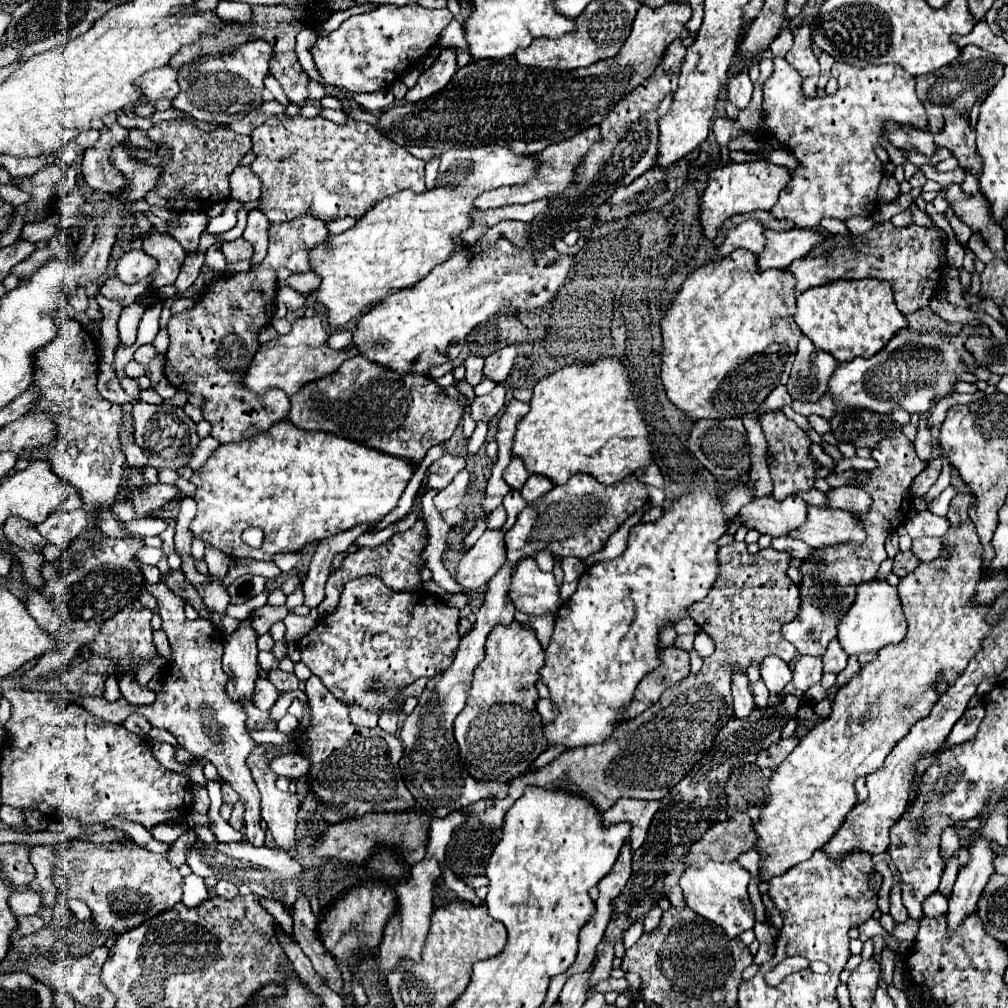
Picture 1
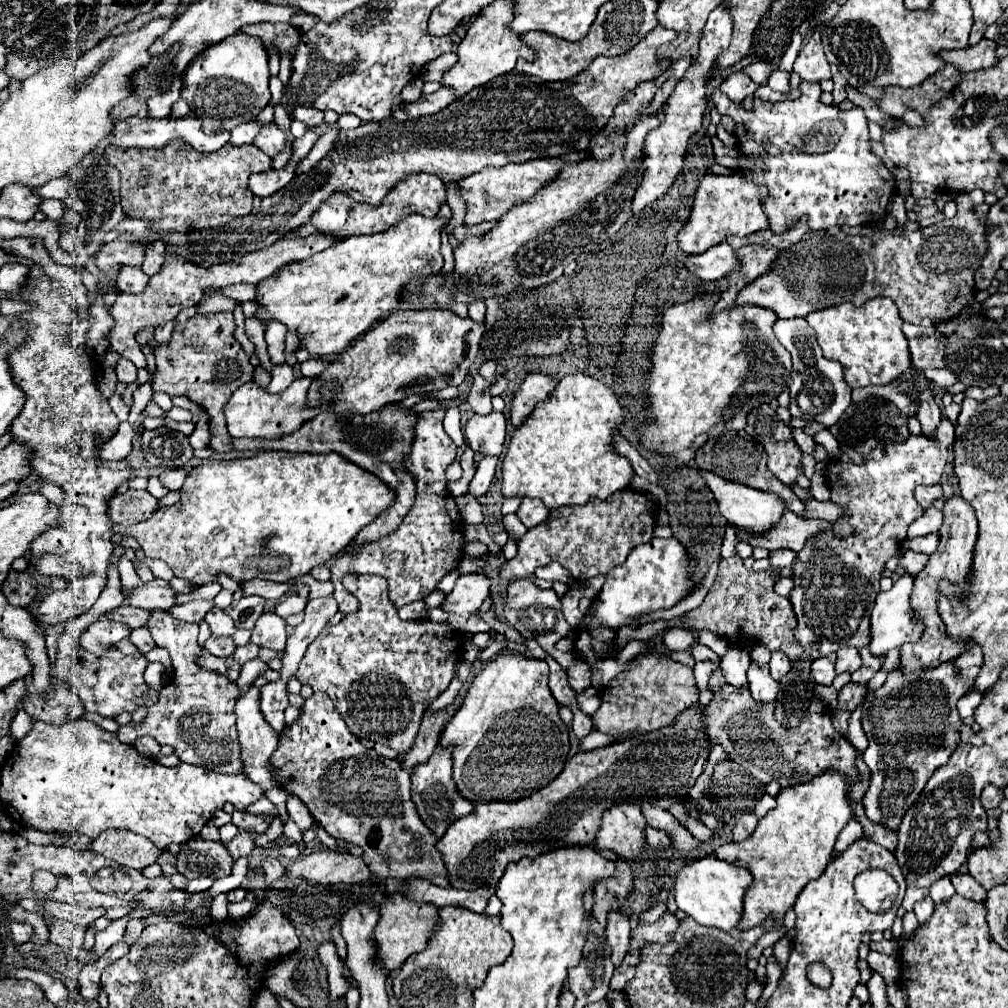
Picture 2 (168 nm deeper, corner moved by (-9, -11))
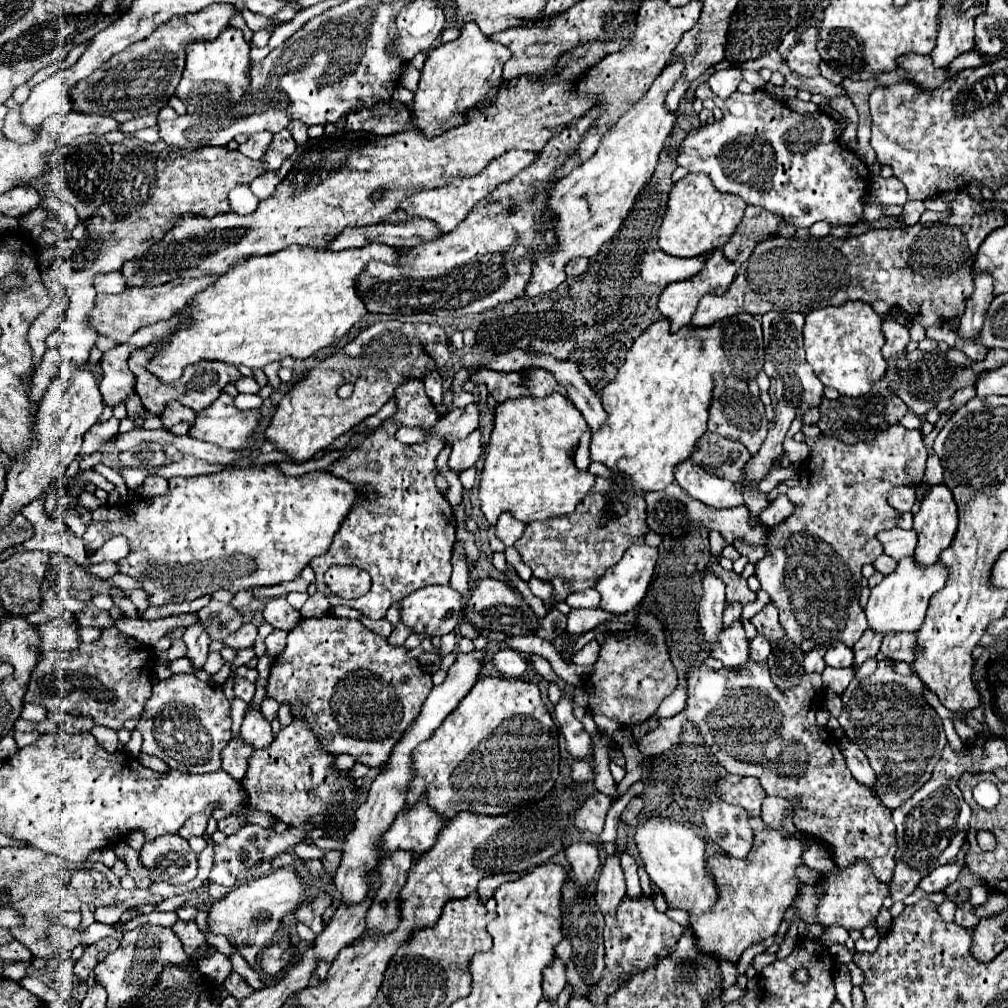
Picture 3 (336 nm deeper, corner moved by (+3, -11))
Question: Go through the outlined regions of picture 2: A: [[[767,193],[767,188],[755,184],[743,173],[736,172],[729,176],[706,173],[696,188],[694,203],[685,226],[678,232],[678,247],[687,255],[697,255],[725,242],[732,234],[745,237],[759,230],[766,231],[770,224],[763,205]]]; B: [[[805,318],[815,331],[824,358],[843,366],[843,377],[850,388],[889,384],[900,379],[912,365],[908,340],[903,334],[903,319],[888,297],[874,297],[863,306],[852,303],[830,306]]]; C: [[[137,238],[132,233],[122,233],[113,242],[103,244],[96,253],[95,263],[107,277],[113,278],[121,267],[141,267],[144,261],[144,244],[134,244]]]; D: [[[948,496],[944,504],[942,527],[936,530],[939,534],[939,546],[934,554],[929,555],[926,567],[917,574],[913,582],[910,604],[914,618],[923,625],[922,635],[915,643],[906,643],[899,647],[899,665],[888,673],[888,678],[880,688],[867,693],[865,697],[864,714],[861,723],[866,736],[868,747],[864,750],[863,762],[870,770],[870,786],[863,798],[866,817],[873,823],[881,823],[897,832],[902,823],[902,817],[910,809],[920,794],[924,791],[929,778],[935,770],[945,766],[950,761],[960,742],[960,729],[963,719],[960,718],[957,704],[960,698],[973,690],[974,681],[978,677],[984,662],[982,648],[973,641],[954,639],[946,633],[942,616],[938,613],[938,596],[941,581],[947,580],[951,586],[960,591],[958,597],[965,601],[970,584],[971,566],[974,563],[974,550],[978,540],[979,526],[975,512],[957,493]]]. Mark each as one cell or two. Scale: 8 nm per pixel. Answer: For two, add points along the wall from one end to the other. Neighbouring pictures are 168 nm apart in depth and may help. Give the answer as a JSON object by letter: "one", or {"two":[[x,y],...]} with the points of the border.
{"A":"one","B":"one","C":"one","D":{"two":[[973,643],[952,659],[921,672],[906,673],[898,666]]}}

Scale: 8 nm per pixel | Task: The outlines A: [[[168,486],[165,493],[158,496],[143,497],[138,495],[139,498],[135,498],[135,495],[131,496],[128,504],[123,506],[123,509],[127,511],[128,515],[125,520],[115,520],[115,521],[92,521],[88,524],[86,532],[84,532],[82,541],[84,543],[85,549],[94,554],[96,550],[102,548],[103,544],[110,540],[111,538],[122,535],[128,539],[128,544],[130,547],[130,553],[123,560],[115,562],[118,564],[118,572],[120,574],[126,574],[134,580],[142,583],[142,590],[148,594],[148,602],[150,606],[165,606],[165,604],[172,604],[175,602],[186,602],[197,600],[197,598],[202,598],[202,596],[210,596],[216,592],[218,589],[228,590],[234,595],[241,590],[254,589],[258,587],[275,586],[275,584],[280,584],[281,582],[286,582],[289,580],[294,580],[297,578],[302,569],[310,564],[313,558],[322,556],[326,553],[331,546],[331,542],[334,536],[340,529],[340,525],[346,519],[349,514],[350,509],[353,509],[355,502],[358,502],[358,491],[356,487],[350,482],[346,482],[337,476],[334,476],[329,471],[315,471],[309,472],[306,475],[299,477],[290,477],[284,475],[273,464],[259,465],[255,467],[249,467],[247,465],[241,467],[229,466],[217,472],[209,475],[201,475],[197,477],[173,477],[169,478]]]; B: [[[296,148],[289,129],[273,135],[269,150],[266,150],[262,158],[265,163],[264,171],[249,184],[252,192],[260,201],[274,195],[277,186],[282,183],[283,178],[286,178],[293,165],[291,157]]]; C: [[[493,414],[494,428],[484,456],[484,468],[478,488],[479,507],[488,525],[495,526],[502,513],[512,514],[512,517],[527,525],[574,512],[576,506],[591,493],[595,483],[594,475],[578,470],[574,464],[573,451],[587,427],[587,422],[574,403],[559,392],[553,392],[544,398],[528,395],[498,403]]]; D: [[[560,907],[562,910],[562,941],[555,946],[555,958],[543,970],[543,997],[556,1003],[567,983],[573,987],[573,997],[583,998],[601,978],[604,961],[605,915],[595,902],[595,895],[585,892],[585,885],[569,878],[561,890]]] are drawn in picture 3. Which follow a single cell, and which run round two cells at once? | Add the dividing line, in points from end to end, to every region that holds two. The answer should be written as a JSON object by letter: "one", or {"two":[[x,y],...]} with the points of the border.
{"A":"one","B":{"two":[[290,159],[287,158],[275,170],[264,171]]},"C":"one","D":{"two":[[555,957],[565,966],[568,982]]}}

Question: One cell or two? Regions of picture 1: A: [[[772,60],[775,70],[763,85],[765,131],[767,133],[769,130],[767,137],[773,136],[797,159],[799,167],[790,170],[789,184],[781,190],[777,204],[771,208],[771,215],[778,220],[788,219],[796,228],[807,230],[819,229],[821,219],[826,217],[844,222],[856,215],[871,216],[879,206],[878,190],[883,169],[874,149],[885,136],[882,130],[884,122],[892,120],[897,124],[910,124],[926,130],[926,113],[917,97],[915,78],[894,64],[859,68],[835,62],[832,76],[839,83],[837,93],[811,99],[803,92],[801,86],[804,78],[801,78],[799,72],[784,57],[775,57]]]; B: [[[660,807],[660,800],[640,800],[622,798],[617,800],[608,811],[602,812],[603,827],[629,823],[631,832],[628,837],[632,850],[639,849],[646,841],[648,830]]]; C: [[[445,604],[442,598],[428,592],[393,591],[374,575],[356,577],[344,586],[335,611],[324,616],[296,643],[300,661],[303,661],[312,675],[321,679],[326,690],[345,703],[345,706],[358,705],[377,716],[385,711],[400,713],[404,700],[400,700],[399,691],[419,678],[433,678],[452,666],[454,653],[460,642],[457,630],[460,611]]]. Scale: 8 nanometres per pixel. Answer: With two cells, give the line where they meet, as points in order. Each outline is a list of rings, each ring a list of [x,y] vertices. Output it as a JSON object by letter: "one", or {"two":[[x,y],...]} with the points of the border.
{"A":"one","B":"one","C":"one"}

